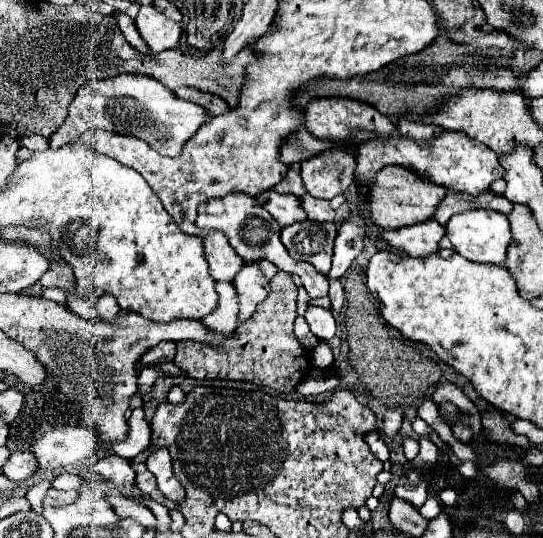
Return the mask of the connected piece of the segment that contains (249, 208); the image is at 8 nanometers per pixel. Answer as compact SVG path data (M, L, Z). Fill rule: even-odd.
M229 193L225 197L221 197L221 199L211 199L209 203L205 203L205 205L199 207L197 227L225 231L225 235L229 237L231 247L245 261L269 259L279 269L283 269L287 273L295 273L301 279L301 285L307 289L307 293L309 293L311 299L315 299L315 297L327 297L327 293L329 293L329 279L327 279L327 275L321 275L313 265L309 265L305 261L295 261L293 257L289 257L289 251L285 249L285 245L279 239L281 227L277 225L277 221L273 221L273 217L269 213L265 213L265 209L261 209L255 203L253 197L249 197L245 193Z

